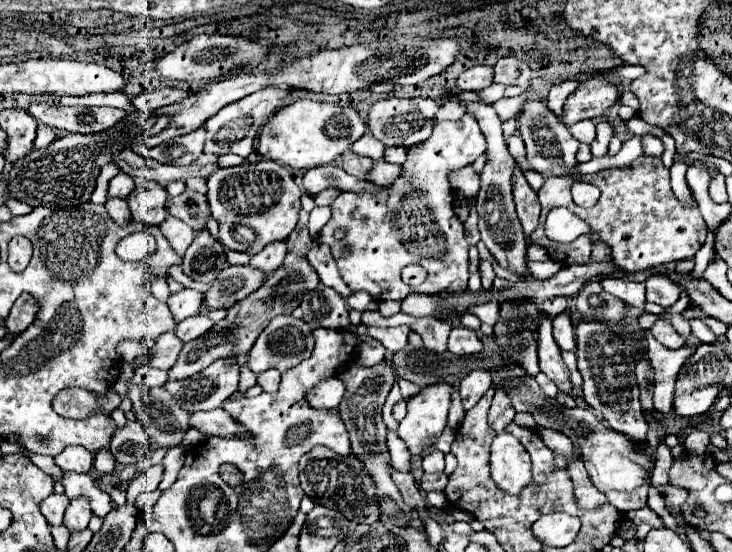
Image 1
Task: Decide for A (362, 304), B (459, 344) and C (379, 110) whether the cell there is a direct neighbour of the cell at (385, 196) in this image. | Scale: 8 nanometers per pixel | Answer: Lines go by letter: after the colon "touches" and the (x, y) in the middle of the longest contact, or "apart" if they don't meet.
A: touches (367, 293)
B: apart
C: touches (424, 139)

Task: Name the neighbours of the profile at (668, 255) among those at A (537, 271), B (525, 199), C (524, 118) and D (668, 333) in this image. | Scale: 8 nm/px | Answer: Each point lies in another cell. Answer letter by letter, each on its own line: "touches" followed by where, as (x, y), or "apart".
A: touches (557, 262)
B: touches (539, 214)
C: touches (560, 175)
D: apart

